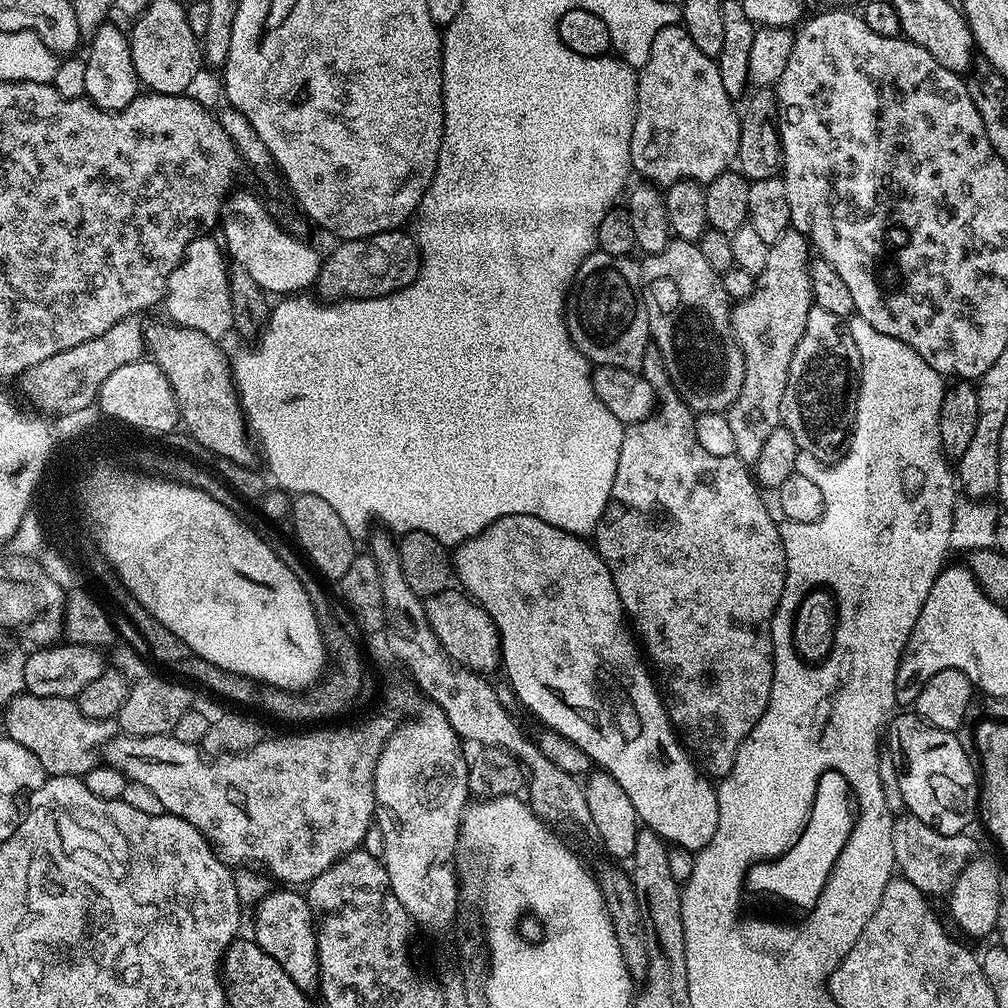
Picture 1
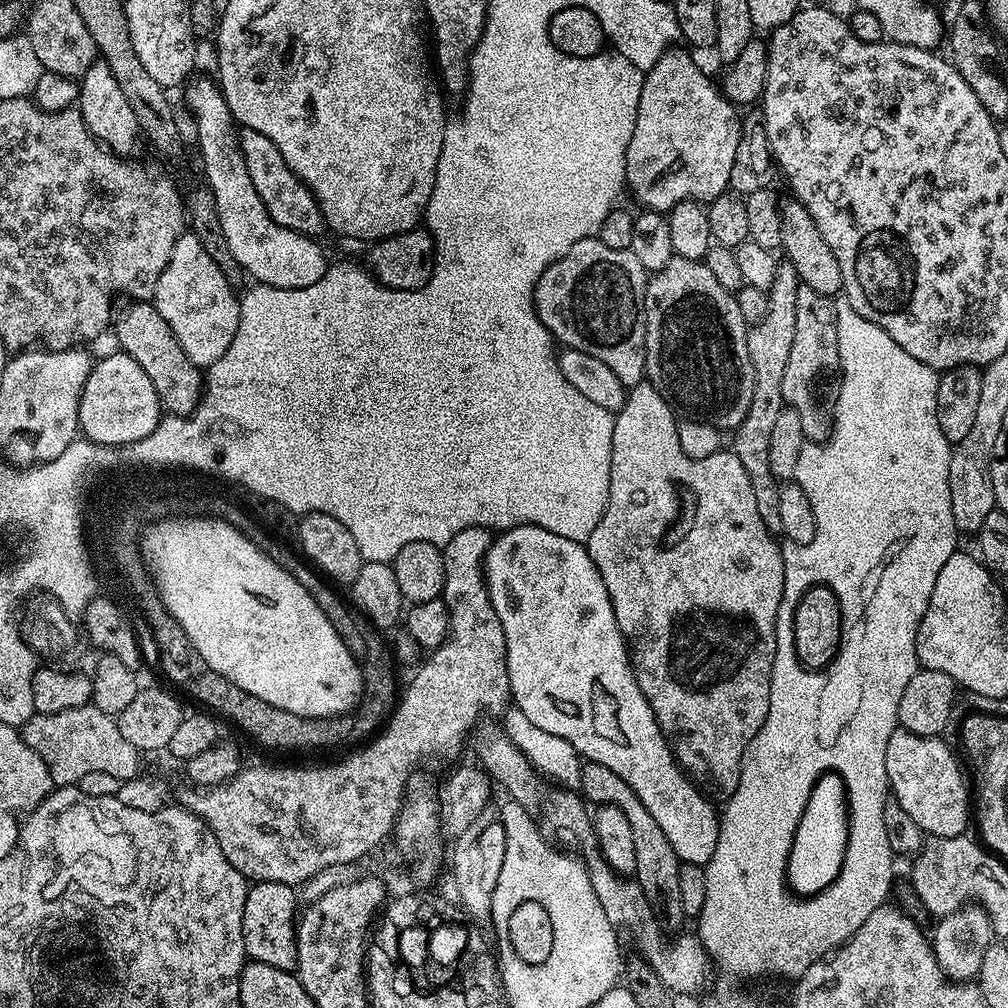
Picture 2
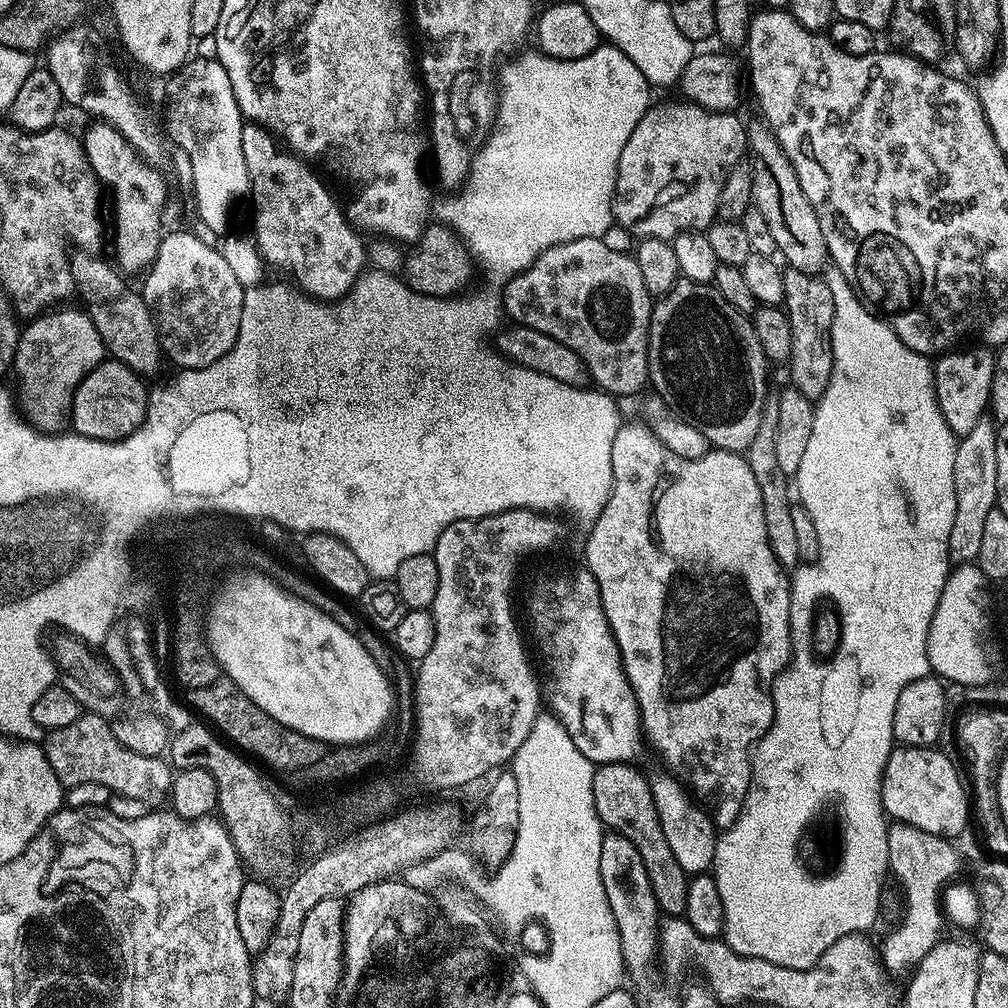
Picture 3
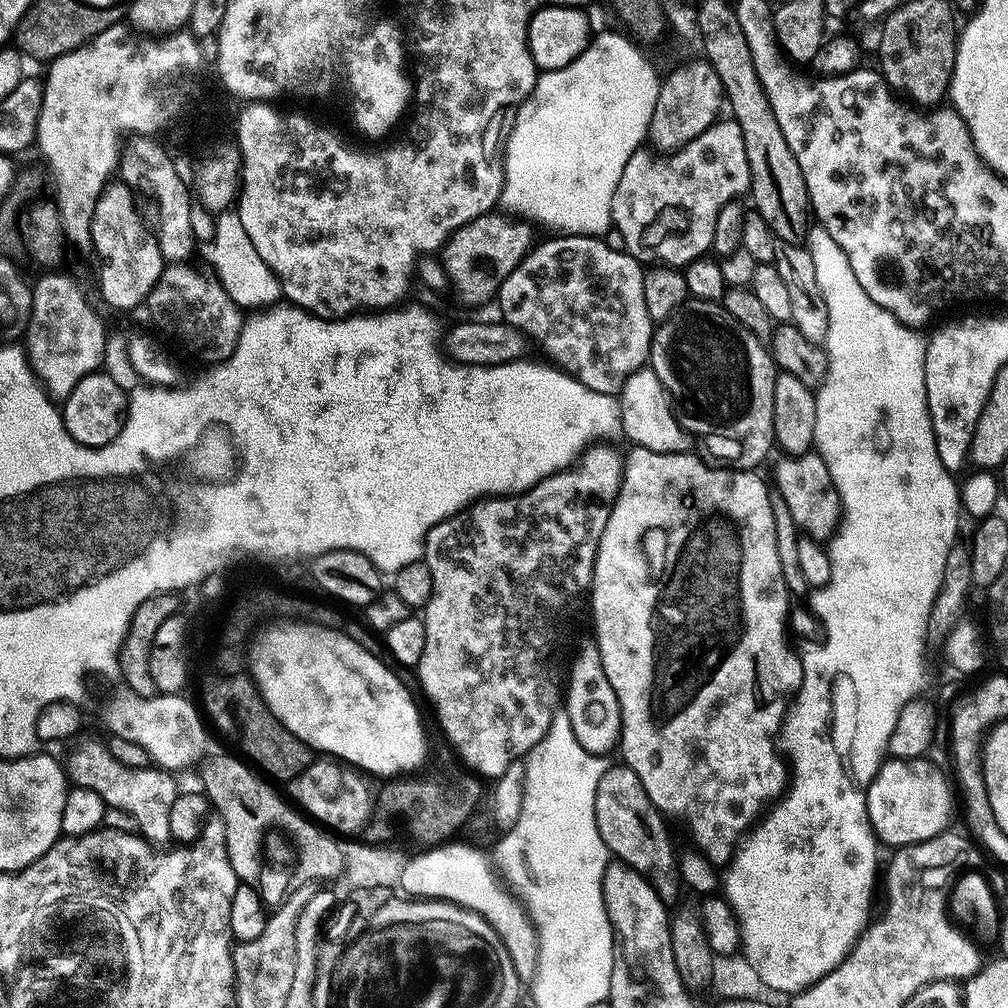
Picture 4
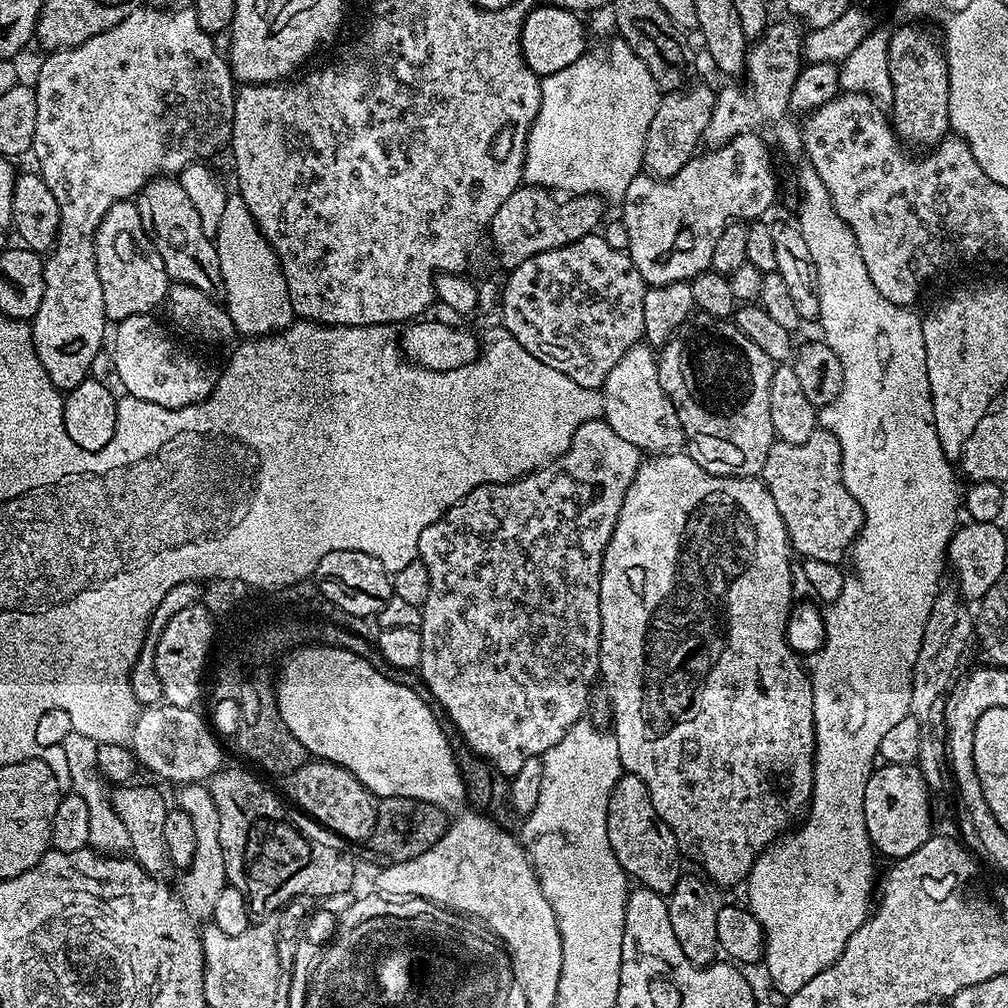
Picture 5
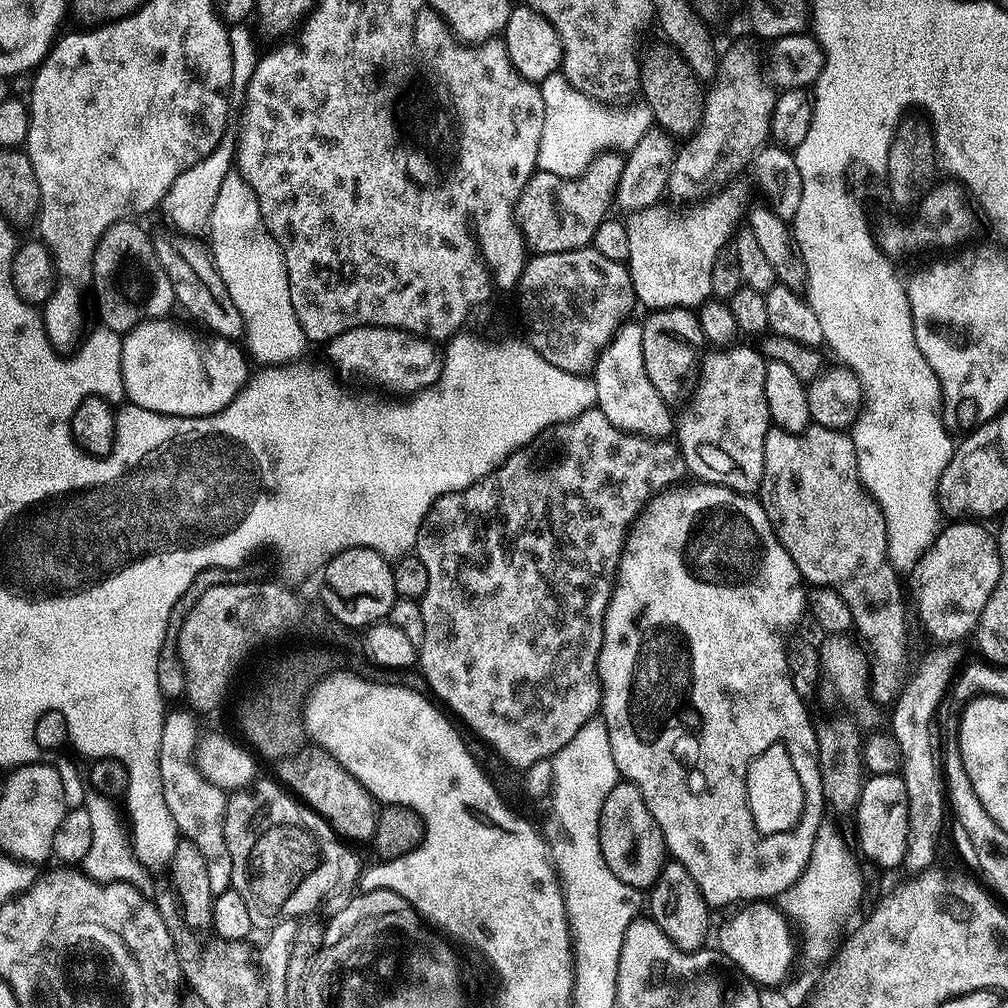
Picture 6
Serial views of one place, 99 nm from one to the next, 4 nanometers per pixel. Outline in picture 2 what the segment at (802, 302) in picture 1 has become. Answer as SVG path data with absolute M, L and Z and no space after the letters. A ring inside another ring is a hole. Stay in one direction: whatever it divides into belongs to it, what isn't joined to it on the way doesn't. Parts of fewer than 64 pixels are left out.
M781 263L776 269L776 277L771 288L767 289L768 309L766 318L760 324L751 325L748 329L750 362L754 362L754 398L746 418L734 429L736 436L732 440L731 455L742 462L746 469L746 478L754 490L754 502L758 505L758 518L773 534L782 533L782 517L779 513L780 486L774 470L770 470L770 433L778 422L778 414L786 406L782 398L782 374L786 374L786 361L790 358L790 346L794 346L794 310L798 310L798 290L800 279L794 266Z

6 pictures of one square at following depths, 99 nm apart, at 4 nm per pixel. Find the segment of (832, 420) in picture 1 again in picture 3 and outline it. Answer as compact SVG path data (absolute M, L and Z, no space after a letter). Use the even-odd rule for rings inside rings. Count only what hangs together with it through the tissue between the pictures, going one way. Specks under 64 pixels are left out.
M784 268L786 294L783 309L788 313L792 335L792 356L786 368L792 371L791 387L806 394L814 402L826 390L832 373L832 323L834 322L834 298L830 298L827 279L798 268Z

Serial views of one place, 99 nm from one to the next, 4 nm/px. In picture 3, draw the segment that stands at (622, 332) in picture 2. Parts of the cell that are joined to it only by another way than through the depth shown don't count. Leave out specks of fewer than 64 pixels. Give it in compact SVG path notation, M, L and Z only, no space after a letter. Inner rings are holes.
M594 236L550 246L538 254L532 267L524 268L502 289L502 307L517 325L537 328L542 334L550 334L550 338L558 338L562 346L570 346L582 358L591 383L613 398L632 396L648 384L648 327L653 303L635 255L610 250Z

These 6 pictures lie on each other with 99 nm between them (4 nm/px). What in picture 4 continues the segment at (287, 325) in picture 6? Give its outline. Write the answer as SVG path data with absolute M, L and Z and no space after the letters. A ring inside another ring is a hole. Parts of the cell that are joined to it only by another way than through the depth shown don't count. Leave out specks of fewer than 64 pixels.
M224 211L217 217L216 234L212 240L212 253L208 260L212 263L211 271L220 285L230 294L230 298L241 310L263 310L279 301L280 279L262 262L258 250L254 250L254 242L242 225L239 213Z

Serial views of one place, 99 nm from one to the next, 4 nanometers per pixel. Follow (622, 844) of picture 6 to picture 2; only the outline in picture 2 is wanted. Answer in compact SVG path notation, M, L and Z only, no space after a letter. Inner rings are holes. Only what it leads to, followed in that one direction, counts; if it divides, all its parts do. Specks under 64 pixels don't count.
M589 760L579 765L578 771L580 771L578 788L585 801L596 806L615 804L622 810L622 814L626 814L630 822L630 831L634 833L634 855L636 857L634 879L642 886L642 894L646 894L646 902L652 913L665 929L676 928L680 923L685 923L682 901L678 899L680 897L678 870L682 862L678 854L674 854L674 846L670 846L666 833L658 827L658 822L650 815L650 810L642 806L638 794L634 794L634 790L630 790L630 786L626 786L626 782L622 782L622 778L618 778L618 774L610 770L610 766L602 766L598 762Z

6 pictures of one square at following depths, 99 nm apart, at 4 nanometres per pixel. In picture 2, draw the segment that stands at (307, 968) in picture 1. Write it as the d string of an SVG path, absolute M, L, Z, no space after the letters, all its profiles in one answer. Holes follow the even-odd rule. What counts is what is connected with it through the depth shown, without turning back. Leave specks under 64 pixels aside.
M256 882L249 887L242 914L242 938L249 961L257 960L283 972L292 972L295 969L298 896L292 892L295 892L293 885L282 882Z

